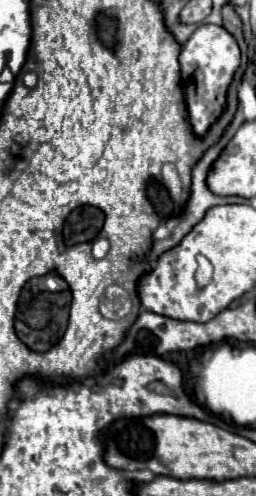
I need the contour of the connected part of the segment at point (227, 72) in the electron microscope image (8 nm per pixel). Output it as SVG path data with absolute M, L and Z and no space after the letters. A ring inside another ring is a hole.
M220 26L196 28L194 34L188 38L188 42L182 46L182 52L180 52L182 78L194 84L194 90L186 92L188 122L192 126L192 132L198 138L202 138L208 132L208 128L216 122L216 118L222 116L226 108L226 92L238 66L240 66L240 48L234 36Z

